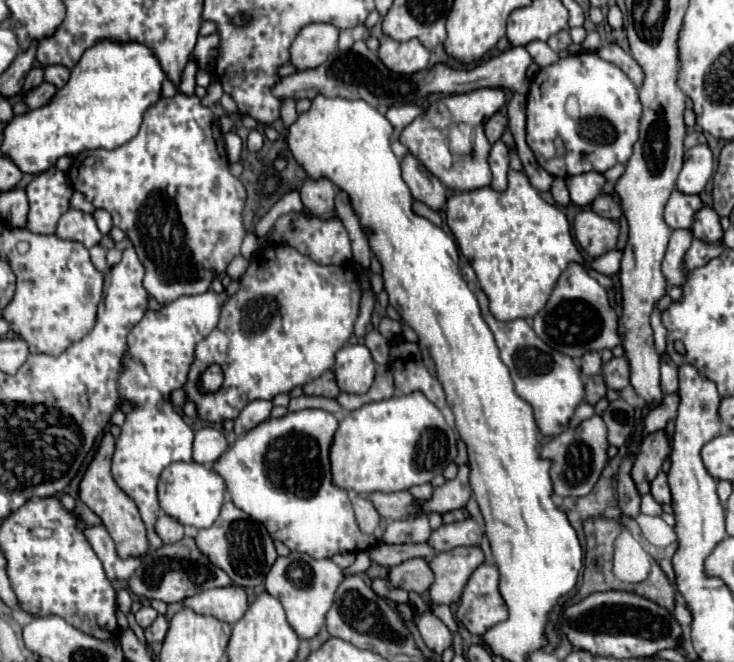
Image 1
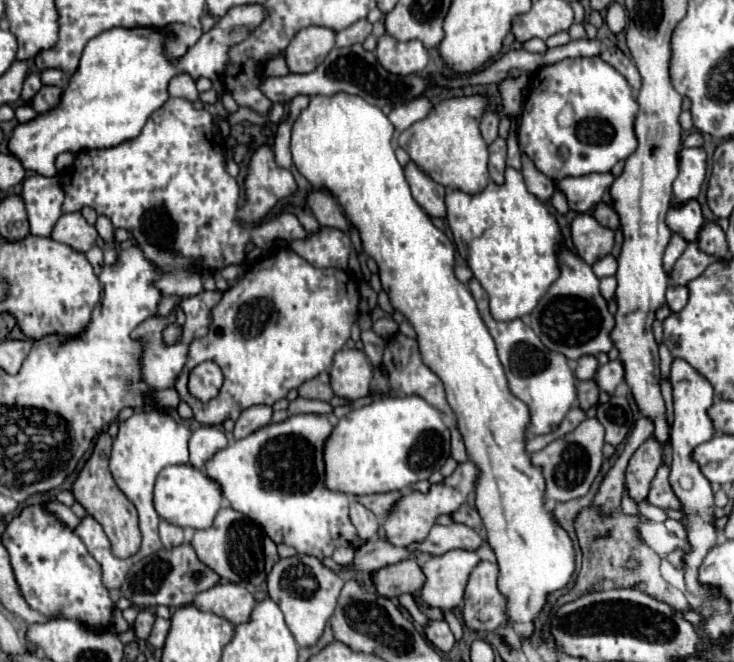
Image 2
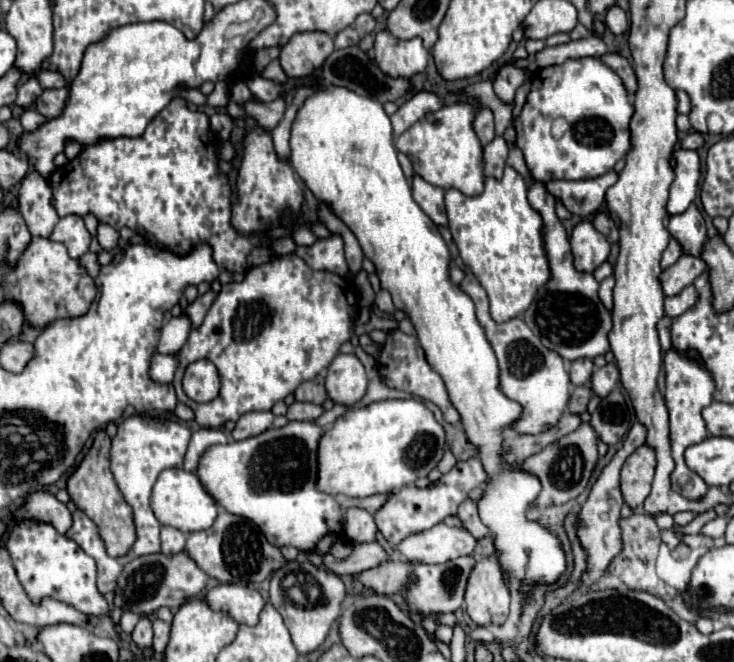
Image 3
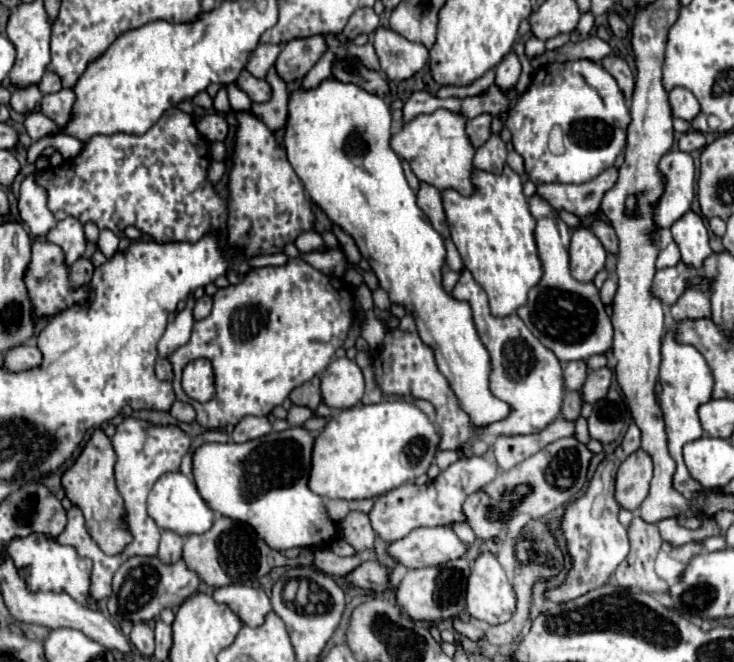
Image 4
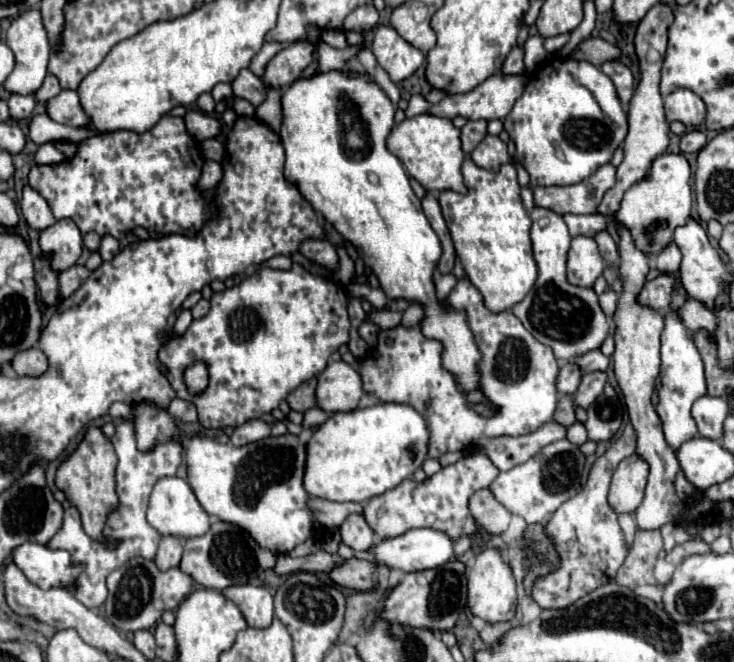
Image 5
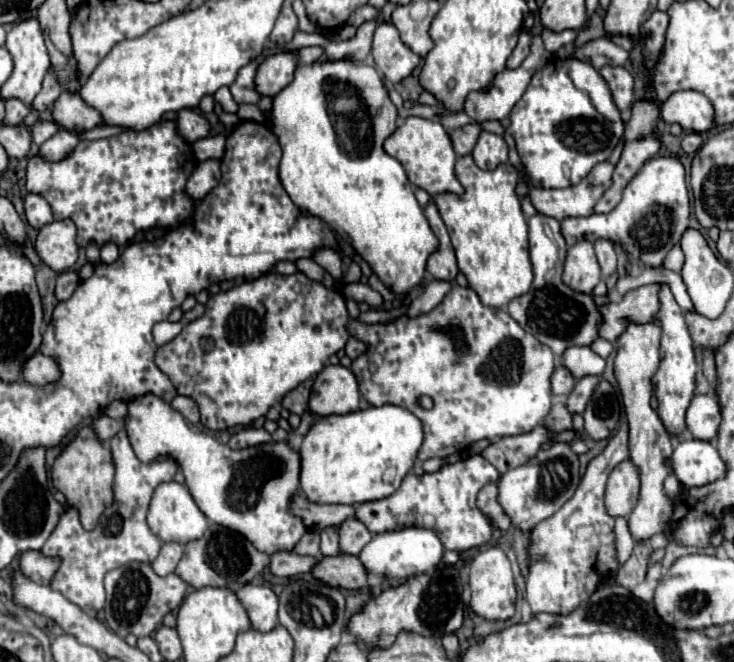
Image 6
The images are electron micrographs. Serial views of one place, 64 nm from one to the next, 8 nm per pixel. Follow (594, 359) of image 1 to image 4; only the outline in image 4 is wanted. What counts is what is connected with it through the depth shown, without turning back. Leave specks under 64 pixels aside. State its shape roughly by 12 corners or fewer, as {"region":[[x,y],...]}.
{"region":[[584,360],[568,362],[564,380],[570,390],[580,390],[588,366]]}

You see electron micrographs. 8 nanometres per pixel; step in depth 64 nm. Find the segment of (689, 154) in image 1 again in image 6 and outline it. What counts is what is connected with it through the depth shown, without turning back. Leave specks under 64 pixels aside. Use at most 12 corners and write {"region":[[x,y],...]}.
{"region":[[654,156],[608,214],[562,220],[566,244],[620,242],[662,266],[688,228],[684,164]]}

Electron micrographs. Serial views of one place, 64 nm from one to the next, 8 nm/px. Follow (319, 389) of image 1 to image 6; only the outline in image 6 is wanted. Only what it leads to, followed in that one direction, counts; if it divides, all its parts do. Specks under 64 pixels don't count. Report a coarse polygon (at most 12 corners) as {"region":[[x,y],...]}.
{"region":[[310,382],[300,384],[282,406],[294,414],[304,414],[310,400]]}

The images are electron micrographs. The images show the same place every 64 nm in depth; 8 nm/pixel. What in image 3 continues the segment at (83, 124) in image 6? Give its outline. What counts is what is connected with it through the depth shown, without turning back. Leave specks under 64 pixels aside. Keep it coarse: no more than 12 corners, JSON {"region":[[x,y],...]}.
{"region":[[68,88],[40,94],[36,110],[44,118],[60,116],[68,100]]}

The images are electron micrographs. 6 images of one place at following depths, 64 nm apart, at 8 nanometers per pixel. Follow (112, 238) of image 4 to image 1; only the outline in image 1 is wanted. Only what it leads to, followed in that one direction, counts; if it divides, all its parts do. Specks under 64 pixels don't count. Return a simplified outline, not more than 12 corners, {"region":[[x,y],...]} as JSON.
{"region":[[96,210],[94,220],[102,234],[110,234],[112,218],[106,210]]}

